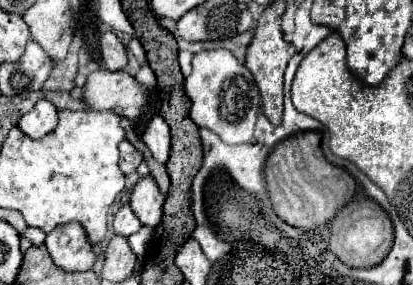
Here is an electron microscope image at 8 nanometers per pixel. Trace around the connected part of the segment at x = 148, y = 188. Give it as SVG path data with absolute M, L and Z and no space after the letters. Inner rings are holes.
M152 176L140 178L130 194L130 206L144 226L156 226L162 218L162 204L166 196L158 190Z

